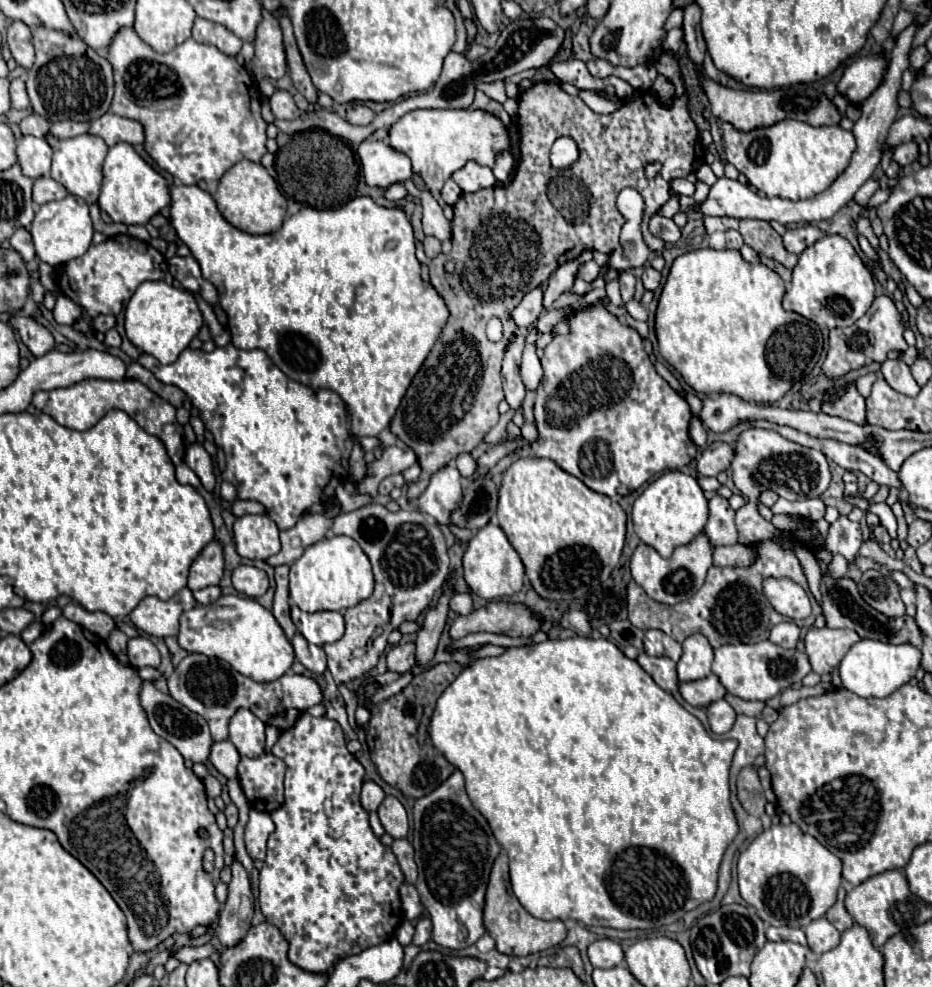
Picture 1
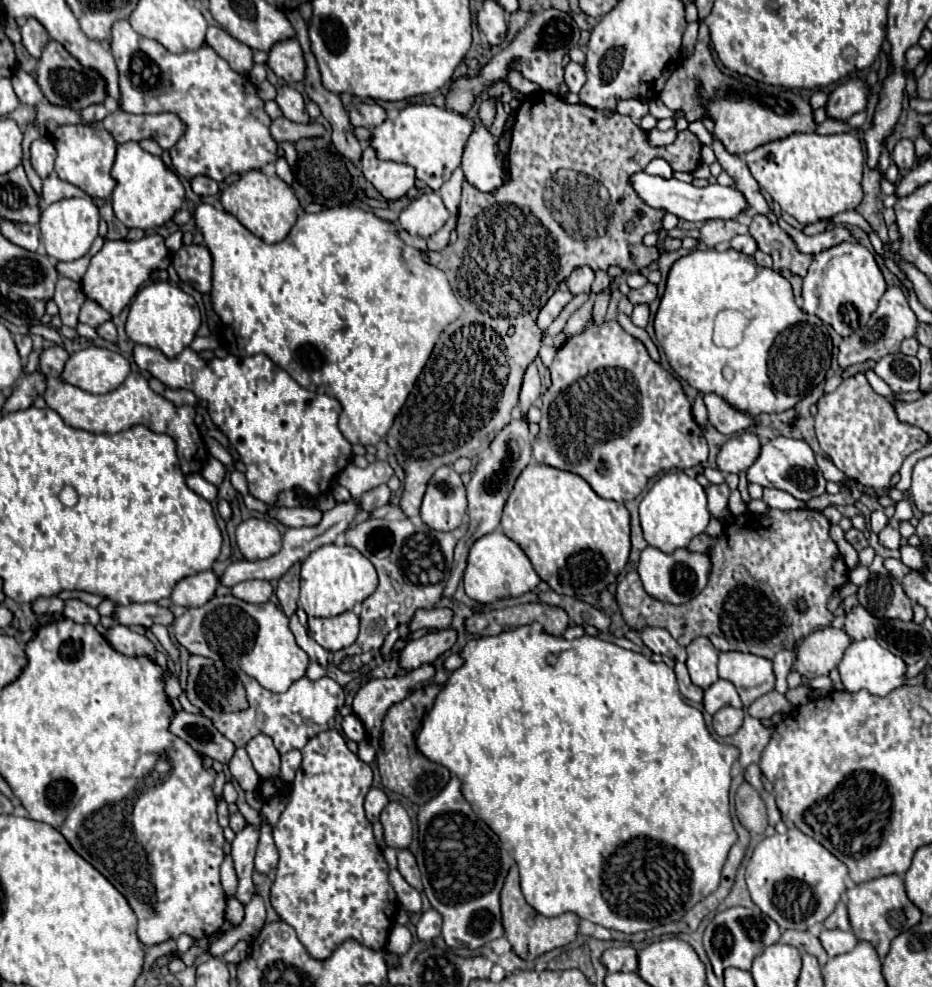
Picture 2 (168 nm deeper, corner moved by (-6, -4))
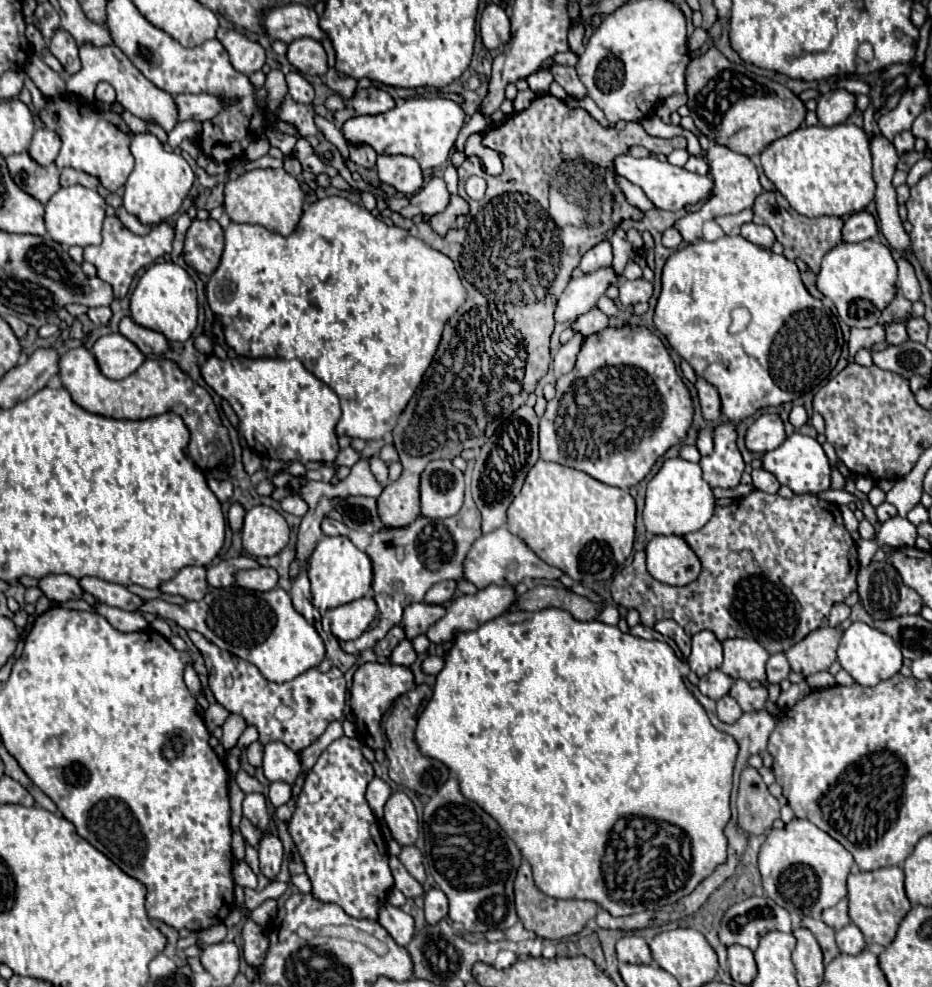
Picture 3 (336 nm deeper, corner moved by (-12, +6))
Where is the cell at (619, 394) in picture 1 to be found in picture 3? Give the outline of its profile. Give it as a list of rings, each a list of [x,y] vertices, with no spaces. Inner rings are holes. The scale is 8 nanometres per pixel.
[[[622,326],[622,328],[606,328],[598,334],[592,334],[586,338],[580,354],[578,354],[578,362],[574,366],[574,372],[566,374],[566,376],[560,376],[558,382],[556,382],[556,396],[554,400],[548,402],[548,408],[544,412],[544,416],[540,418],[540,458],[542,460],[552,460],[552,462],[558,462],[562,466],[570,466],[570,468],[576,468],[576,470],[582,470],[586,474],[590,474],[592,478],[604,482],[604,484],[610,484],[610,486],[616,486],[616,488],[630,488],[634,484],[638,484],[654,466],[654,462],[664,456],[664,452],[682,442],[688,428],[692,426],[692,412],[694,412],[694,406],[692,406],[692,398],[690,398],[690,392],[688,388],[684,386],[682,378],[678,376],[676,372],[676,366],[668,354],[668,350],[664,348],[664,344],[660,342],[658,336],[654,336],[648,328],[644,326]]]

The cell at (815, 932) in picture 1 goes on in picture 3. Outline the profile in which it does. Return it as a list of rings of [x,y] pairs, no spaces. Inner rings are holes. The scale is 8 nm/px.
[[[848,924],[842,930],[838,930],[836,932],[836,942],[838,942],[840,952],[842,954],[850,954],[850,956],[856,956],[866,948],[864,936],[858,930],[858,926],[854,926],[854,924]]]

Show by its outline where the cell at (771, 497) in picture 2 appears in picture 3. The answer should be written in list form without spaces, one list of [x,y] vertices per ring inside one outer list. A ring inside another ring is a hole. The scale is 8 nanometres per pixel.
[[[758,468],[758,470],[752,470],[752,486],[754,486],[756,490],[774,494],[774,492],[778,492],[780,482],[774,478],[774,474],[766,472],[764,468]]]

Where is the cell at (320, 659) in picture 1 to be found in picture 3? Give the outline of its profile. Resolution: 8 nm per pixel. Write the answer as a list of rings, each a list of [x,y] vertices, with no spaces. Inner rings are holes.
[[[308,562],[302,566],[302,570],[298,572],[298,576],[292,580],[292,604],[294,608],[310,622],[318,620],[318,612],[312,606],[312,594],[310,594],[310,582],[308,582]]]

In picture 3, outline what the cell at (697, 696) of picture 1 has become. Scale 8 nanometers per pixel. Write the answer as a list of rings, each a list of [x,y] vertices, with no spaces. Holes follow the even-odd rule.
[[[736,680],[736,684],[730,690],[730,696],[742,706],[744,712],[756,712],[756,710],[764,710],[768,692],[766,688],[750,688],[748,682]]]

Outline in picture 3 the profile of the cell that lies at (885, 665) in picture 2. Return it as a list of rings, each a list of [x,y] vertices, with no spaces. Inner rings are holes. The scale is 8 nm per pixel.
[[[852,622],[842,634],[842,640],[838,646],[838,662],[858,684],[876,686],[878,682],[888,680],[894,674],[898,674],[898,670],[902,668],[902,652],[894,644],[894,640],[882,634],[880,630],[864,622]]]

